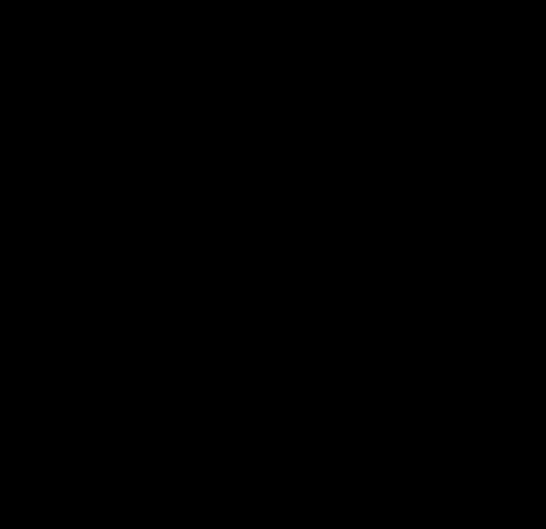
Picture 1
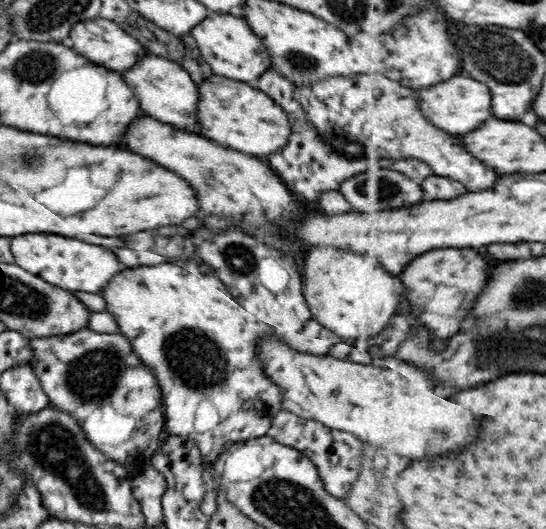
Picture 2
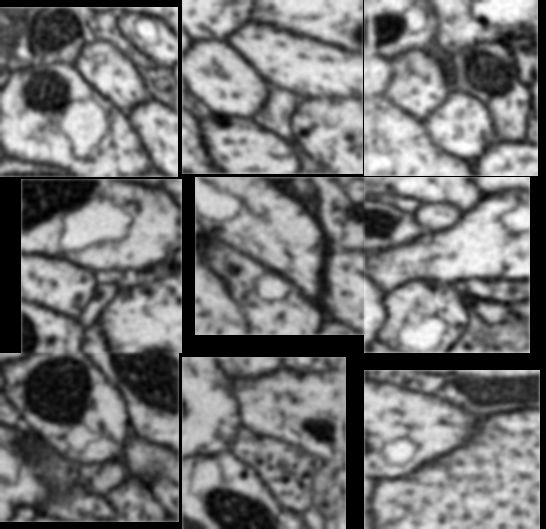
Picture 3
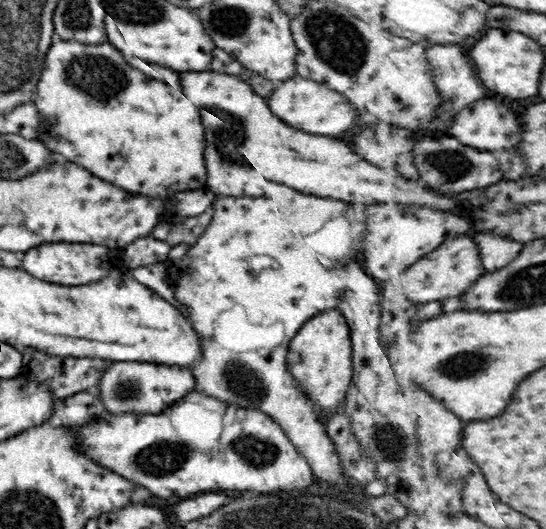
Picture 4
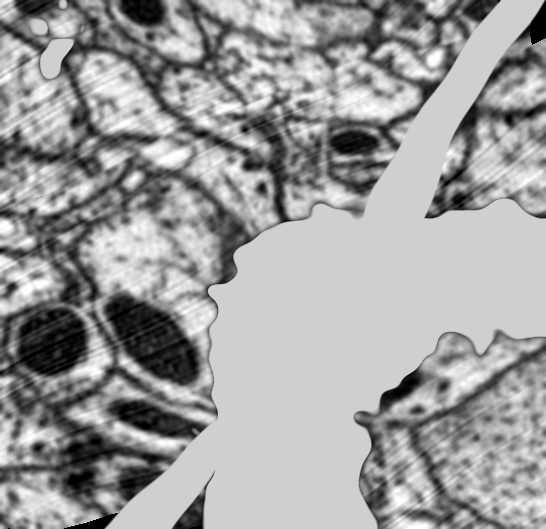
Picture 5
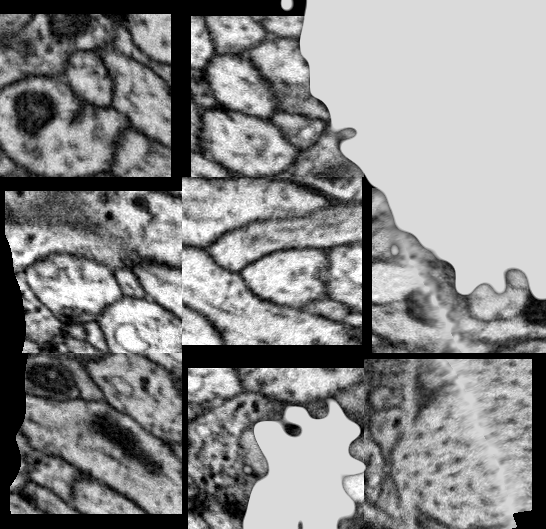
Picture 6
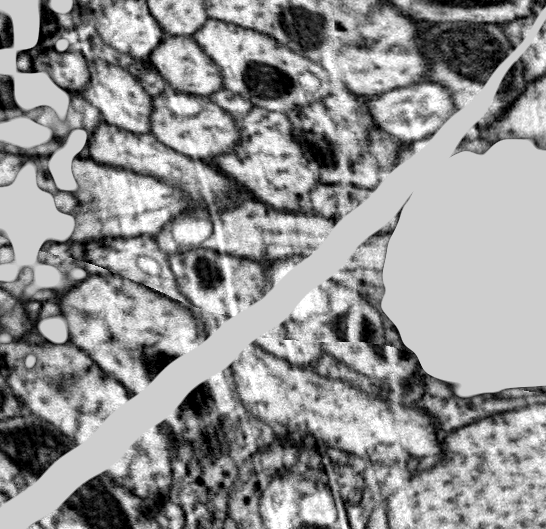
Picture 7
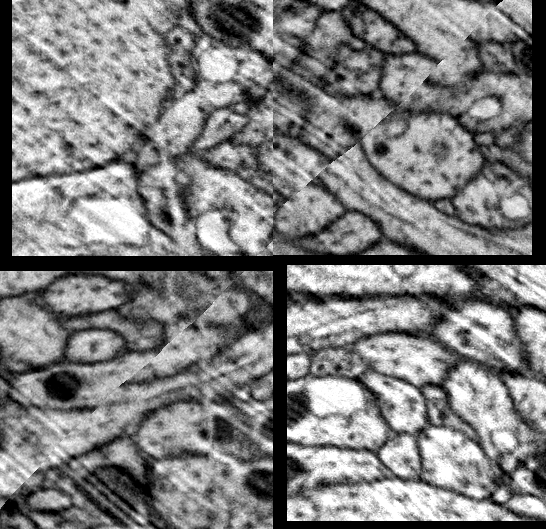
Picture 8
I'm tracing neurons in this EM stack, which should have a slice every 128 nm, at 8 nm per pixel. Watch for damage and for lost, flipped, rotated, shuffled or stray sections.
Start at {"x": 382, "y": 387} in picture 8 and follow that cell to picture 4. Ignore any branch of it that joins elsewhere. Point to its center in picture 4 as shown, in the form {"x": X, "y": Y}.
{"x": 243, "y": 20}

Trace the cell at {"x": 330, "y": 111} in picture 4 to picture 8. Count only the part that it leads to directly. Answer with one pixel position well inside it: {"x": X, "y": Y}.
{"x": 416, "y": 360}

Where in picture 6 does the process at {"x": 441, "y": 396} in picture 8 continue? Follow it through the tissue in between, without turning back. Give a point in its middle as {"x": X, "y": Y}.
{"x": 76, "y": 23}

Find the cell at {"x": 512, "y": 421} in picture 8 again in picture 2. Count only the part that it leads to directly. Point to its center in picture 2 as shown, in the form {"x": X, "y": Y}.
{"x": 161, "y": 85}

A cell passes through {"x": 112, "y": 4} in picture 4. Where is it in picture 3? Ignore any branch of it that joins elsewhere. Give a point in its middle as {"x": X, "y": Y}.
{"x": 114, "y": 75}

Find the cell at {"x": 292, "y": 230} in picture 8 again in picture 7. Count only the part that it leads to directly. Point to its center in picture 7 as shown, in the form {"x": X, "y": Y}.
{"x": 232, "y": 293}

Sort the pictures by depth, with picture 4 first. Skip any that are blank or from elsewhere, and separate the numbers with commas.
4, 5, 3, 2, 7, 6, 8

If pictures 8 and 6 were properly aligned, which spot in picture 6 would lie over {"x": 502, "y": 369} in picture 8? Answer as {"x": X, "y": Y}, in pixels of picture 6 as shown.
{"x": 116, "y": 119}

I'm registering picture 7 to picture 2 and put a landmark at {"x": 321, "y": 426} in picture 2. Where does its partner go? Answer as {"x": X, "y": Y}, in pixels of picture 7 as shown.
{"x": 336, "y": 461}

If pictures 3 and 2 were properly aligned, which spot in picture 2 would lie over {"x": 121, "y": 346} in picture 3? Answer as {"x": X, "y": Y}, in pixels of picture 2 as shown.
{"x": 150, "y": 320}

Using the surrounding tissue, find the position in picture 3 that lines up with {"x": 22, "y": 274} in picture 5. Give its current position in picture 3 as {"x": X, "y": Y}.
{"x": 62, "y": 326}

